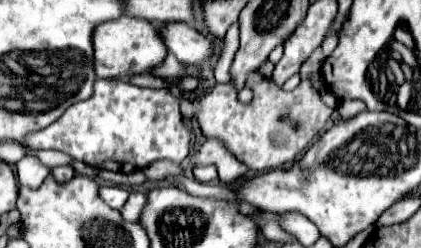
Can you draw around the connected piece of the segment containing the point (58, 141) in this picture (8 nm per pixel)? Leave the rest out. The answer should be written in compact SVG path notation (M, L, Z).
M98 80L94 86L94 94L90 100L72 104L54 124L44 130L38 130L26 138L30 148L50 148L70 154L74 160L86 162L98 170L112 172L134 172L150 166L152 162L166 158L180 164L190 152L192 134L184 124L184 116L180 112L180 100L170 92L170 88L138 88L124 80Z

